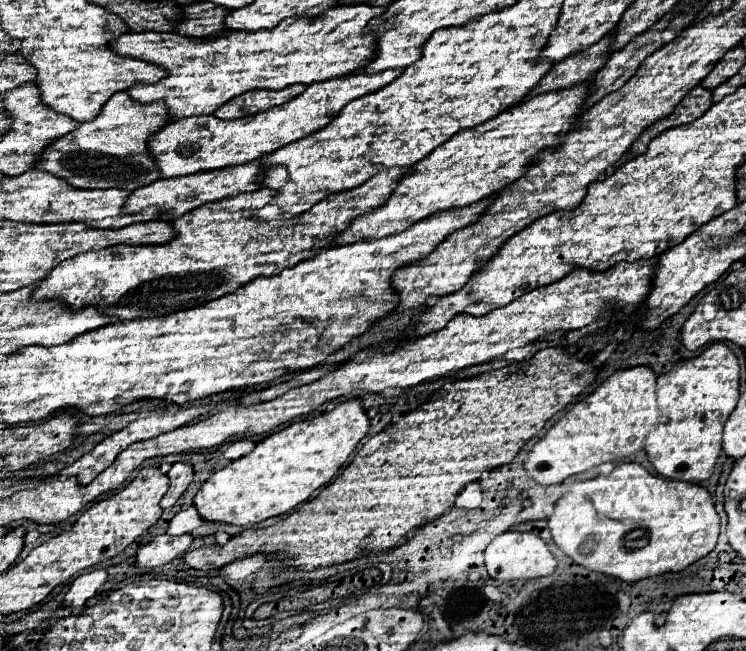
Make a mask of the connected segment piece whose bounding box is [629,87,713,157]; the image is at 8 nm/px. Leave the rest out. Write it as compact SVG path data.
M695 87L695 89L691 89L691 91L687 93L687 97L677 105L677 109L675 109L669 117L665 117L665 119L653 123L649 129L643 131L643 135L633 143L633 147L631 147L631 151L629 151L631 157L643 155L643 153L647 151L651 139L655 139L657 135L661 135L663 131L699 119L711 105L713 105L713 101L711 101L711 89L705 89L705 87Z

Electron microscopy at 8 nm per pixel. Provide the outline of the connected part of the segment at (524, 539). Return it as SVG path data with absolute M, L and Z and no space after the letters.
M507 531L507 533L501 533L499 537L495 537L485 549L485 569L487 569L489 577L497 579L499 583L547 577L547 575L553 575L555 567L557 567L557 559L551 555L547 543L535 533Z

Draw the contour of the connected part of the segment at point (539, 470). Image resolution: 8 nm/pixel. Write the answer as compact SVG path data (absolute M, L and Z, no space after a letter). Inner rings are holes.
M645 365L615 371L591 395L577 401L561 415L543 439L539 437L535 441L531 455L523 463L527 475L539 485L553 485L601 463L615 463L641 451L647 433L659 419L655 379L657 375Z

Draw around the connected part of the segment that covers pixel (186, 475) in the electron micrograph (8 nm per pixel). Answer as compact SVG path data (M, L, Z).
M175 463L169 473L169 491L163 495L161 499L161 507L169 509L175 505L175 501L185 493L185 489L191 485L193 481L193 467L189 463Z

